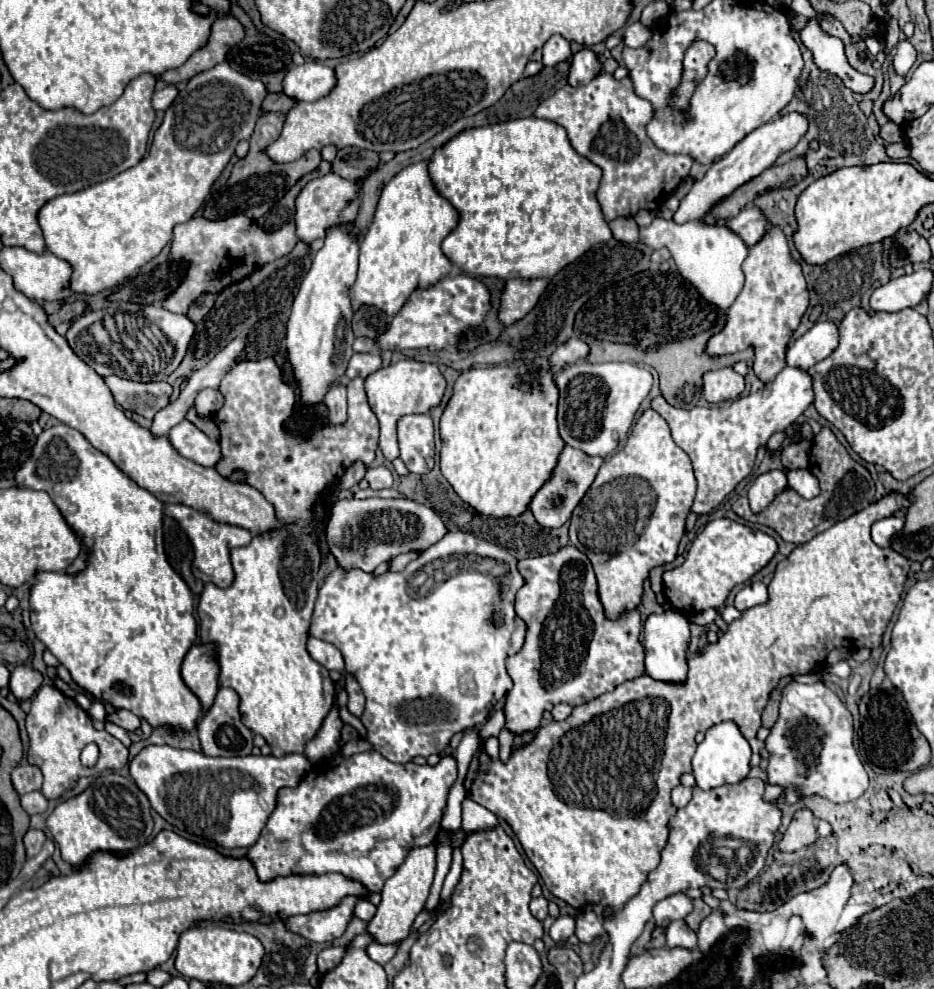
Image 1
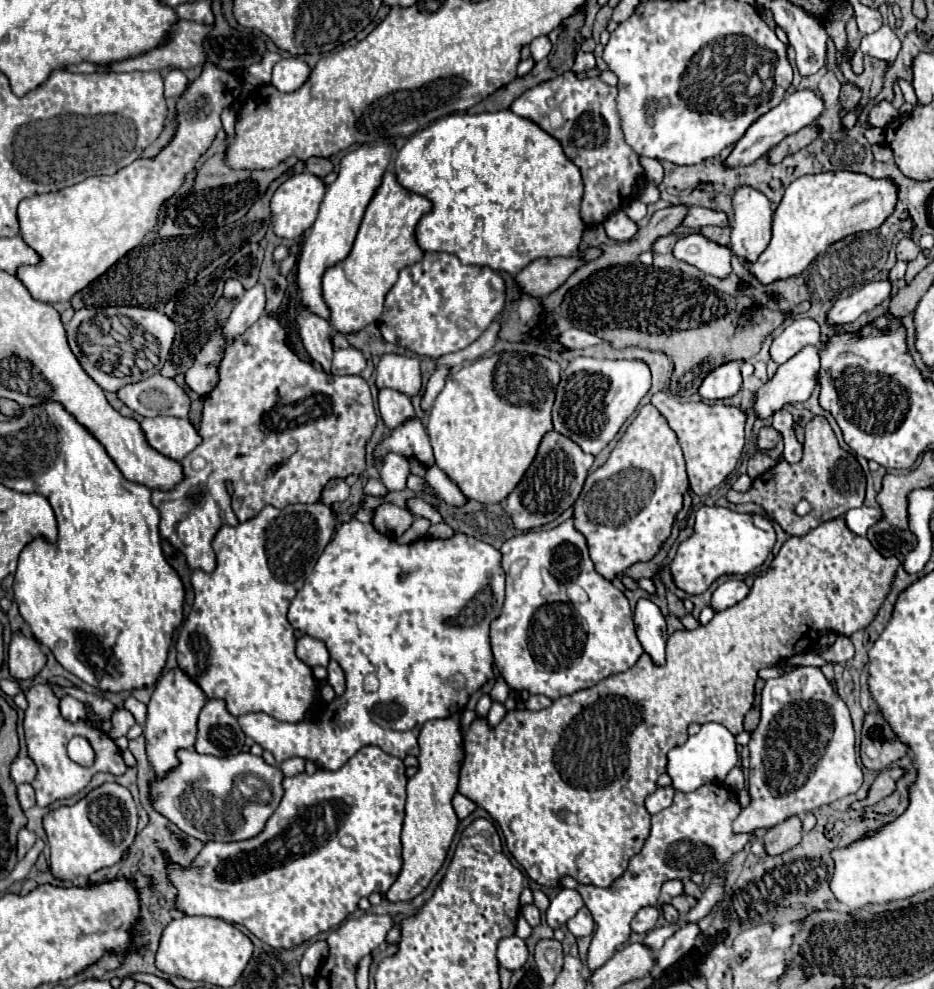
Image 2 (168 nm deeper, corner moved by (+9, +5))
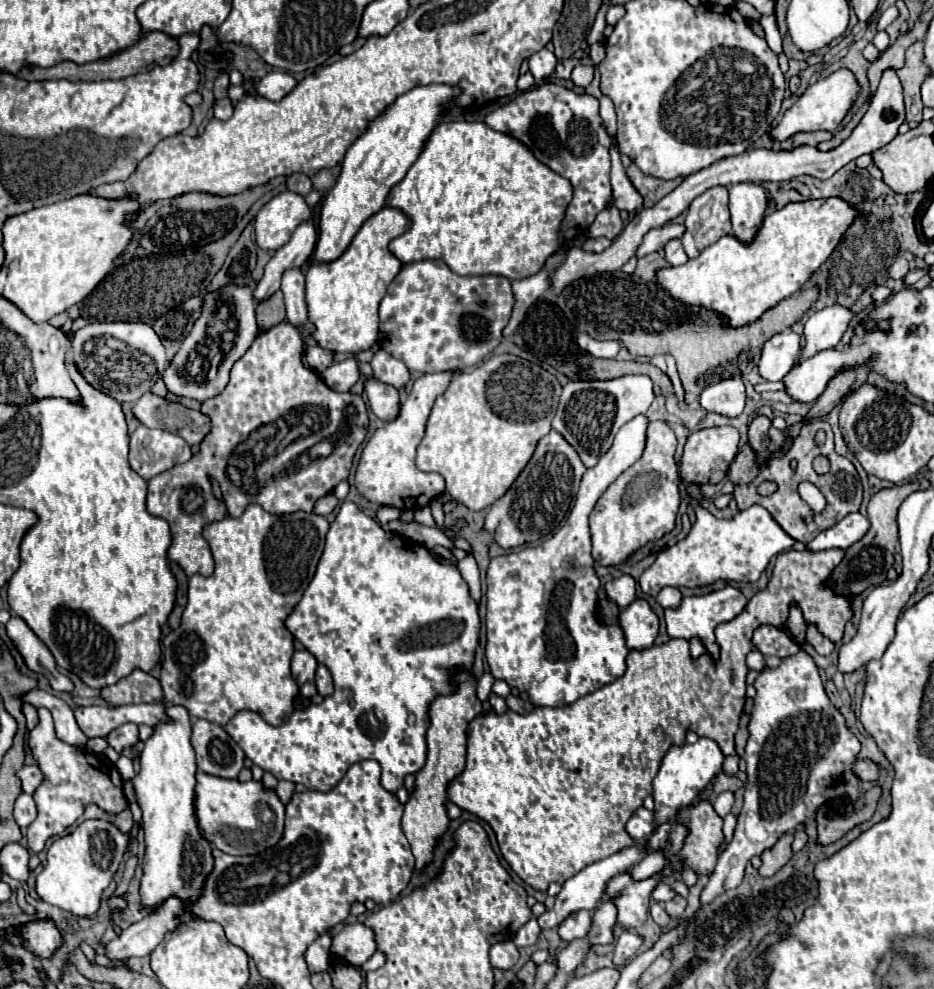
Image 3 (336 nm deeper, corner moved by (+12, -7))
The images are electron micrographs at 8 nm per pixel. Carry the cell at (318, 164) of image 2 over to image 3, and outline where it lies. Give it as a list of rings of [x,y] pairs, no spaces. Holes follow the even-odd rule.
[[[292,174],[288,180],[288,190],[290,192],[296,192],[296,194],[302,194],[306,196],[308,192],[312,192],[312,180],[306,176],[306,174]]]

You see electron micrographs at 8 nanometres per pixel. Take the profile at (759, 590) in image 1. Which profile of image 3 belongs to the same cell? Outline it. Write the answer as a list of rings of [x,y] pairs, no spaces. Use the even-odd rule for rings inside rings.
[[[726,586],[722,590],[716,590],[716,592],[710,592],[710,594],[704,594],[704,596],[684,598],[678,610],[666,610],[668,636],[670,638],[684,638],[684,640],[690,640],[692,636],[698,636],[704,642],[706,652],[710,652],[714,658],[718,658],[718,646],[714,644],[714,628],[722,622],[728,622],[728,620],[736,618],[744,610],[746,602],[748,600],[744,598],[744,594],[736,588],[732,588],[732,586]]]

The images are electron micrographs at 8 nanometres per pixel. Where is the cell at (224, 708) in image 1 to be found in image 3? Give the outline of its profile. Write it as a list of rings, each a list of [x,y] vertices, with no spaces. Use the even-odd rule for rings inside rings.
[[[196,720],[192,726],[192,746],[196,750],[196,764],[202,772],[220,776],[220,778],[236,778],[244,768],[244,752],[242,748],[224,732],[222,726]]]

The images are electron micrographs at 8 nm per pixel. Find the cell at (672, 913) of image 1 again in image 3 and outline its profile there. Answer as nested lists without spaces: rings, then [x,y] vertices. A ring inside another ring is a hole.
[[[622,932],[622,936],[618,938],[618,944],[616,944],[616,950],[614,950],[614,964],[616,966],[622,966],[626,960],[630,960],[638,948],[642,946],[642,936],[636,934],[636,932]]]

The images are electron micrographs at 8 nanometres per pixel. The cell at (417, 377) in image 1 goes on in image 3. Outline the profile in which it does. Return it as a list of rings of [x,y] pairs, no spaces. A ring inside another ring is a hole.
[[[378,350],[372,358],[372,368],[374,368],[374,378],[384,382],[384,384],[392,384],[396,390],[404,388],[406,382],[410,380],[410,372],[404,366],[404,362],[392,358],[390,354],[386,354],[384,350]]]

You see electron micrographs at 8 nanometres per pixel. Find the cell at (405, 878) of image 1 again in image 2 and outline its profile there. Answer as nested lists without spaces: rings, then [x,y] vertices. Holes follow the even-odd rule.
[[[453,712],[447,718],[429,720],[419,734],[419,766],[417,774],[407,782],[407,804],[403,822],[403,868],[391,890],[385,894],[389,900],[411,900],[421,894],[437,870],[443,866],[447,850],[457,830],[457,814],[453,810],[453,796],[457,792],[459,770],[463,766],[463,732],[461,712]]]

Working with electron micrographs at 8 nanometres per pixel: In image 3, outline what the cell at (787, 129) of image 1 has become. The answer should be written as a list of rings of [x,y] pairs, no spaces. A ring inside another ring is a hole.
[[[838,70],[828,78],[822,78],[806,88],[806,92],[778,118],[778,122],[770,128],[770,138],[776,142],[784,142],[792,138],[796,132],[812,132],[812,130],[828,130],[836,132],[852,102],[858,96],[858,84],[850,70]]]

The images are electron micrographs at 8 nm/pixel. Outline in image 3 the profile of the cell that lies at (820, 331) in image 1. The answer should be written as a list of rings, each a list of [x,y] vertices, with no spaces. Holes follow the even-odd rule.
[[[784,330],[776,336],[772,336],[762,350],[760,358],[760,376],[768,382],[778,382],[782,376],[794,366],[800,354],[800,336],[794,334],[792,330]]]

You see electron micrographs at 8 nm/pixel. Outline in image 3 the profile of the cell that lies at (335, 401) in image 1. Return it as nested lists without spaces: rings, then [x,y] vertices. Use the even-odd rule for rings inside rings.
[[[292,268],[284,272],[280,290],[284,292],[288,322],[294,328],[298,328],[304,346],[316,346],[316,340],[312,340],[312,324],[308,324],[308,306],[306,306],[304,288],[306,288],[306,282],[300,268]]]

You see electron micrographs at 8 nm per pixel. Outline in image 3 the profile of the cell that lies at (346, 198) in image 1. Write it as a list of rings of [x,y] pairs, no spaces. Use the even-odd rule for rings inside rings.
[[[280,192],[274,196],[254,220],[256,244],[262,250],[282,248],[292,232],[306,220],[312,218],[312,208],[306,204],[304,196],[296,192]]]

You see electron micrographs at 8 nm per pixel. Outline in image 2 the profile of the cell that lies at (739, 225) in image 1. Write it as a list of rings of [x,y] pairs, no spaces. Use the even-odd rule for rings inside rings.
[[[691,206],[691,208],[687,210],[687,216],[685,216],[683,222],[681,222],[683,228],[691,228],[691,230],[699,230],[699,228],[709,226],[709,224],[711,224],[711,226],[727,226],[727,216],[725,216],[725,212]]]

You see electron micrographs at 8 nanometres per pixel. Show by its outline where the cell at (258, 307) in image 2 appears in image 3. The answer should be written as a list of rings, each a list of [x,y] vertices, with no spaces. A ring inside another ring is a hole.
[[[308,220],[294,230],[290,242],[286,246],[282,246],[280,250],[276,250],[276,254],[266,264],[264,276],[252,292],[254,302],[260,304],[260,302],[268,300],[280,288],[280,276],[288,268],[300,268],[312,256],[314,246],[316,246],[316,228],[314,228],[312,220]]]

